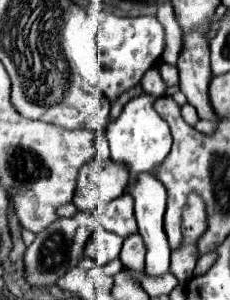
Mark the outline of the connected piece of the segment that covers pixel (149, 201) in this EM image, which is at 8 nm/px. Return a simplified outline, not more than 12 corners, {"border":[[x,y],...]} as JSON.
{"border":[[153,176],[127,192],[147,248],[143,274],[169,272],[167,192]]}

